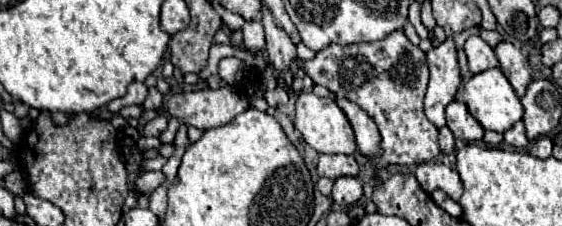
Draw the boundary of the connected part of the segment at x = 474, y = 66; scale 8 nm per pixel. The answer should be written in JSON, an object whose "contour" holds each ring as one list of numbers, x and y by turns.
{"contour":[[473,35,467,39,465,53,467,53,471,73,481,73,481,71,487,71,491,67,499,67,495,51,479,35]]}

